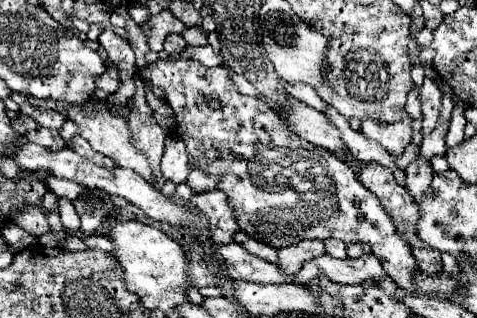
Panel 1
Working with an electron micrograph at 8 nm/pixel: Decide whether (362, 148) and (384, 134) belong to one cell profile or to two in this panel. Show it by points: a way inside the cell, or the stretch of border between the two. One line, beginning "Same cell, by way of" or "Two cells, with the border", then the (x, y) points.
Two cells, with the border (361, 131), (369, 140), (375, 141), (377, 144), (380, 144), (381, 148), (386, 149), (386, 151), (395, 158)

